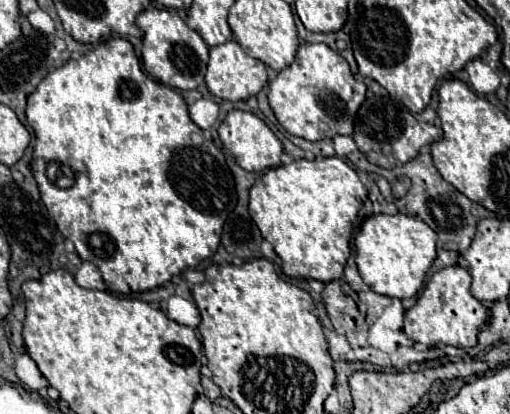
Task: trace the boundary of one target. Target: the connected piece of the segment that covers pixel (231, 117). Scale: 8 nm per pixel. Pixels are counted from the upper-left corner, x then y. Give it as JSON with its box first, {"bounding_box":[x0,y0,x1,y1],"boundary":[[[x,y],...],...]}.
{"bounding_box":[218,109,284,173],"boundary":[[[240,109],[230,111],[226,115],[226,119],[222,121],[218,135],[220,135],[220,141],[224,143],[224,147],[236,159],[236,163],[246,171],[260,173],[264,169],[272,169],[272,167],[280,165],[280,155],[284,151],[280,139],[270,131],[270,127],[260,117],[256,117],[250,111],[240,111]]]}

